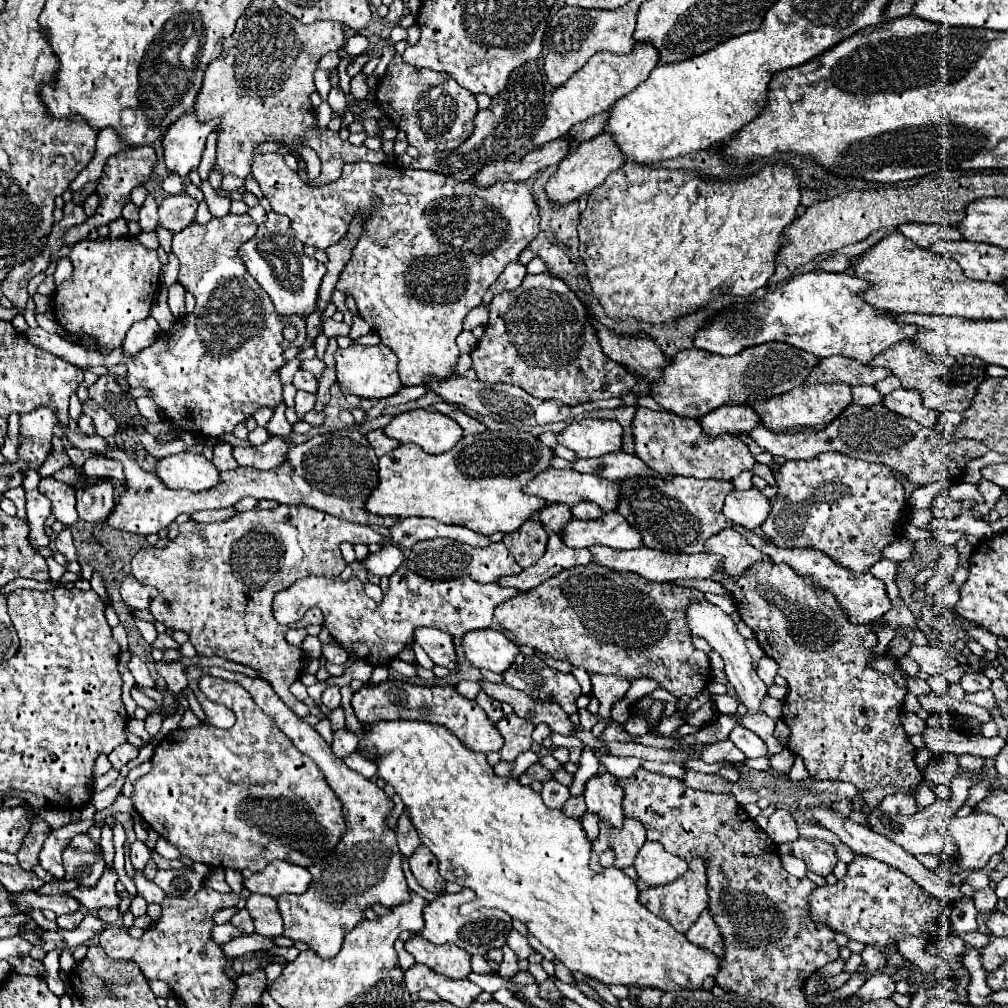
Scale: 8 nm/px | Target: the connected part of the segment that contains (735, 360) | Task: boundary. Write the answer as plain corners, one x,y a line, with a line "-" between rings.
764,343
760,347
748,347
732,357
714,355
700,349
680,351
672,357
672,363
666,367
658,381
650,383
652,399
666,411
688,417
700,419
708,411
714,411
722,405
744,405
752,407
758,399
770,399
790,389
802,385
816,365
816,357
790,347
786,343

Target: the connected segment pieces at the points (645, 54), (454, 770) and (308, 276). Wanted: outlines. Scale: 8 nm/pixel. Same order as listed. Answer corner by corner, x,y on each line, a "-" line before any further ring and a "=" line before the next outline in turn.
636,43
628,55
614,55
610,51
592,55
590,61
580,71
576,71
564,85
560,85
554,91
548,107
548,117
538,135
534,137
534,145
540,147
544,143
550,143
566,135
566,131
570,131
570,127
574,127
576,123
582,123
588,117
598,115
602,111
608,111
618,99
622,99
624,95
634,91
642,81
646,81
646,77
656,65
658,49
650,47
650,43
=
378,721
372,723
368,727
362,727
364,735
358,739
358,753
364,755
374,755
378,761
378,775
394,787
396,795
400,795
402,803
404,803
404,811
408,813
412,825
416,827
418,839
422,845
426,845
440,863
440,875
446,881
454,881
462,887
468,887
472,891
476,891
478,895
478,905
482,907
494,907
500,911
506,911
512,919
520,919
528,931
544,945
548,947
556,959
560,959
570,971
580,971
588,977
594,977
606,985
610,983
620,983
620,985
640,985
640,987
652,987
652,989
662,989
662,991
680,991
680,989
702,989
702,981
710,975
716,975
720,969
720,961
716,955
712,955
706,949
700,949
696,945
692,945
682,933
678,933
670,923
662,921
660,917
656,917
654,913
650,913
644,905
638,903
638,887
636,881
632,881
630,877
626,877
620,869
616,869
614,863
614,853
612,851
604,851
600,857
600,863
604,867
604,873
594,873
590,869
590,855
592,855
592,843
586,839
586,833
580,825
580,821
566,817
562,811
554,811
548,809
542,803
540,793
534,793
530,787
520,785
516,779
508,779
508,777
498,777
494,773
494,769
488,765
486,761
486,753
476,753
470,751
458,737
454,737
446,727
436,725
436,723
428,723
428,721
=
268,211
266,221
258,225
256,235
240,247
238,255
244,261
248,273
270,295
278,313
310,315
316,309
318,287
326,273
326,265
304,255
304,245
298,243
298,239
294,237
294,231
290,229
290,219
274,211

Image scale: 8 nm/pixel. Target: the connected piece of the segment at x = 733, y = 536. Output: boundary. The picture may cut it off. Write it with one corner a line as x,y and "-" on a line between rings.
724,529
716,535
712,535
704,543
704,553
716,553
722,555
722,571
720,575
726,577
740,577
750,565
756,561
768,559
762,551
756,551
750,547
750,543
734,529

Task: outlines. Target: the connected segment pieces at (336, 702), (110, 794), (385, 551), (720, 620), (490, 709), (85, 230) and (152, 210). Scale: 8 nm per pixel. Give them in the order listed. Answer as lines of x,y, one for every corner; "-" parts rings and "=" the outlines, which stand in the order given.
330,685
330,687
324,689
322,705
326,705
328,709
338,709
340,707
340,689
338,689
338,685
=
127,766
122,767
120,770
120,775
118,775
118,779
110,785
110,787
106,787
104,791
96,791
94,795
92,795
92,807
96,809
96,811
104,811
104,809
108,809
114,801
116,801
116,797
122,793
122,787
124,787
124,777
128,775
129,768
=
386,543
382,545
380,551
366,555
360,559
360,565
366,569
368,575
378,575
378,577
390,577
402,563
402,549
398,545
=
690,601
688,607
686,607
686,623
688,623
692,635
706,639
708,645
712,647
712,651
718,651
718,655
724,659
726,679
736,689
736,697
740,699
740,703
752,713
762,713
762,705
760,703
766,697
768,687
762,683
760,677
756,677
756,671
754,671
756,669
756,661
764,655
764,651
758,645
758,641
756,639
748,641
748,639
740,637
732,617
726,615
720,607
708,603
708,601
=
480,691
478,693
478,697
476,697
476,703
486,711
486,715
488,715
488,719
492,721
492,723
496,723
496,721
500,721
504,715
508,715
508,713
512,713
512,707
510,705
506,705
506,703
500,703
500,701
496,701
496,699
492,699
492,697
488,697
484,691
=
152,145
132,147
128,151
110,155
108,161
106,161
106,165
104,165
104,171
102,171
102,177
98,181
98,187
96,187
96,195
100,197
98,211
92,217
88,217
84,223
70,227
64,233
64,237
62,237
62,241
64,241
62,245
70,245
70,243
76,243
76,241
82,241
82,239
86,239
90,235
92,229
98,229
102,225
110,225
112,221
120,219
124,205
130,201
130,191
136,185
142,185
142,183
146,183
150,179
150,173
152,173
152,167
154,165
156,165
156,153
154,153
154,147
=
148,193
144,199
144,205
140,207
140,221
138,223
140,223
142,231
154,231
156,229
156,225
158,225
156,209
158,209
158,203
152,197
152,193

